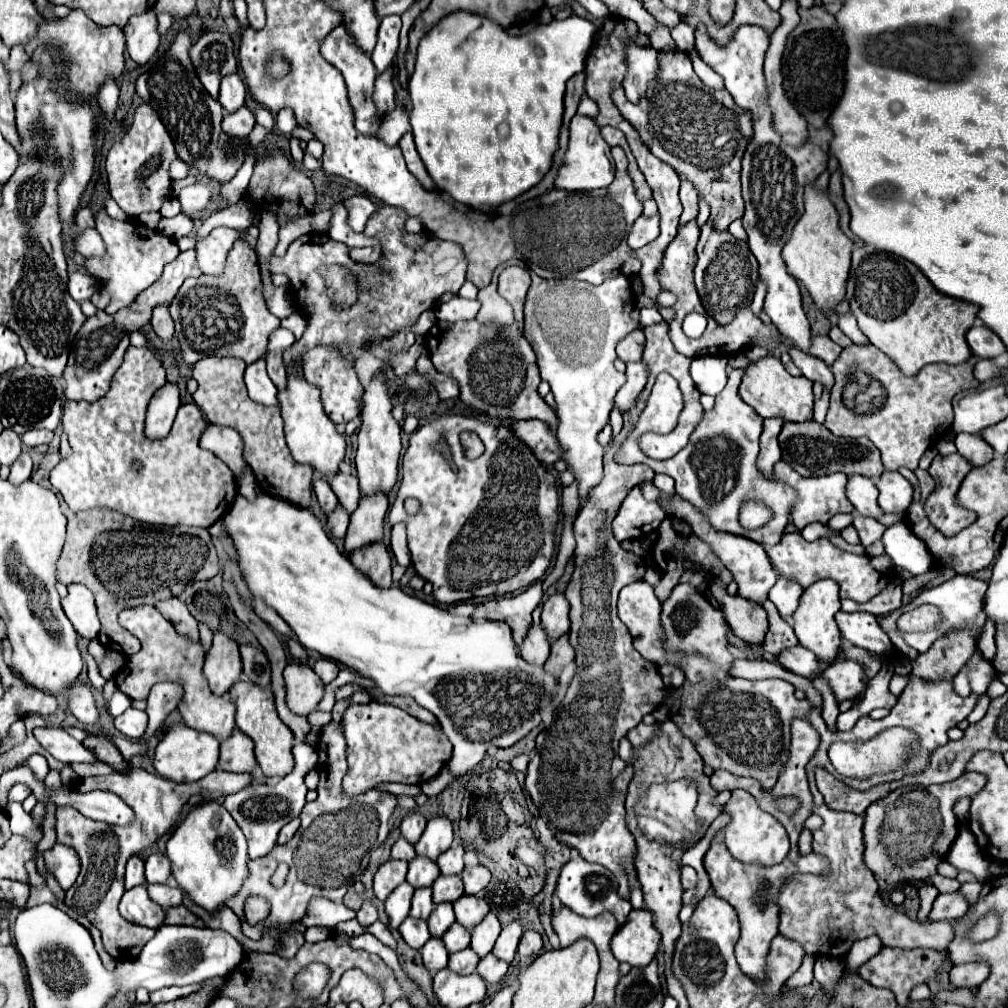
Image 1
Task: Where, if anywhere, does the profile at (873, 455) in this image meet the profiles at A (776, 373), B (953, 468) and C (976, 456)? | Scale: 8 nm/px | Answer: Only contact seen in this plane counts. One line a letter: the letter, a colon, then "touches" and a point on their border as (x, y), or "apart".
A: touches (798, 421)
B: apart
C: apart

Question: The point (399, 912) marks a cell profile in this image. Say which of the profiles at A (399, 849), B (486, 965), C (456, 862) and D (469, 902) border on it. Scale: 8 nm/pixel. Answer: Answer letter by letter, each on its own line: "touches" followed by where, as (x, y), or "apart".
A: apart
B: apart
C: apart
D: apart

